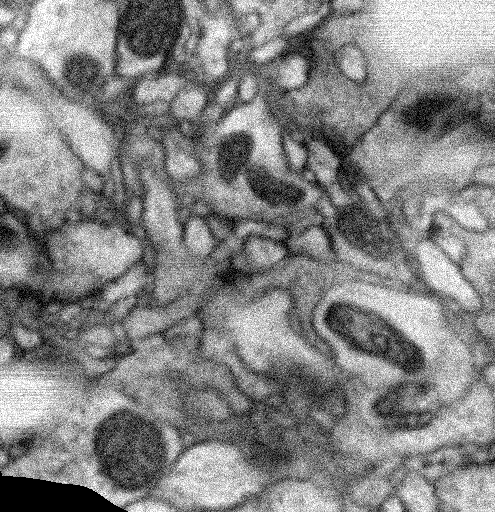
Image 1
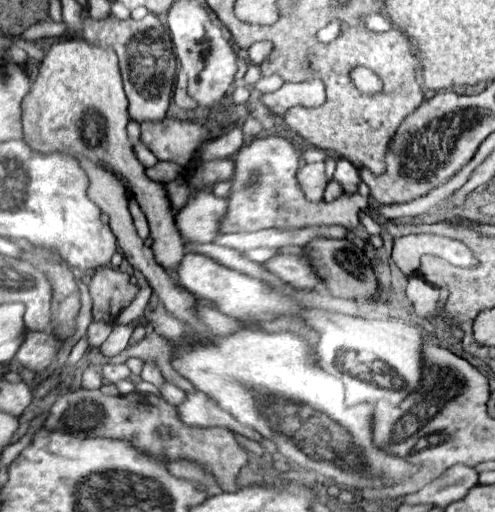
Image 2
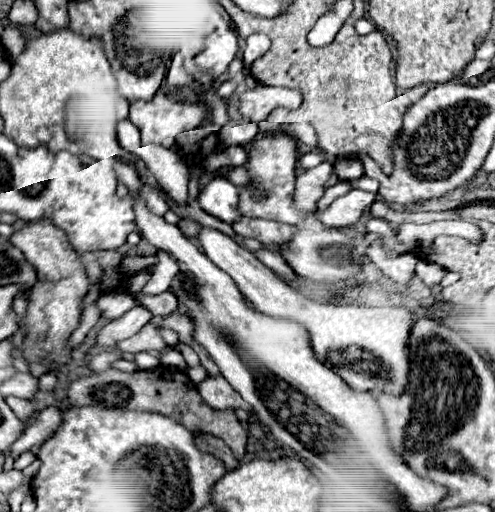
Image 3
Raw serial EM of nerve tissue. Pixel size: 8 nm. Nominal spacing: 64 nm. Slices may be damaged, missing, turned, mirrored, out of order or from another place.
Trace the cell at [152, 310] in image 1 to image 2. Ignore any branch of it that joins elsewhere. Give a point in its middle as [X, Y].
[151, 373]

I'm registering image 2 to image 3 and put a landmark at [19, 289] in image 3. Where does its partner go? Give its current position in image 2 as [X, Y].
[35, 303]

